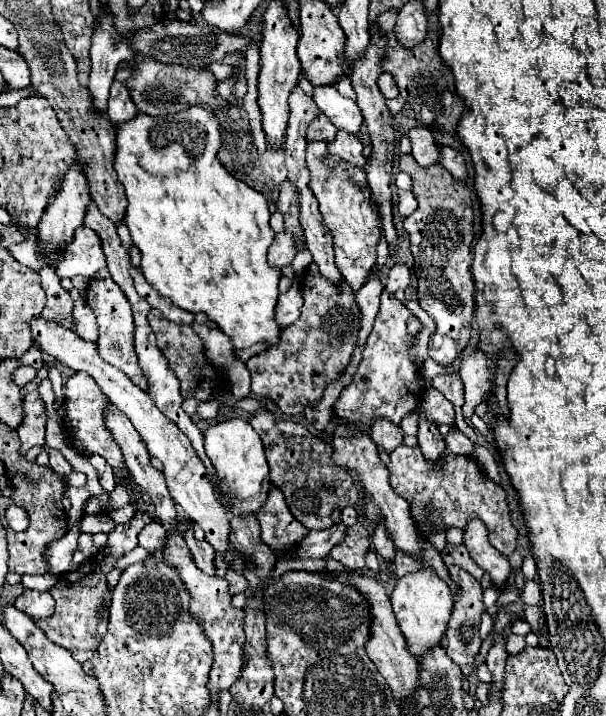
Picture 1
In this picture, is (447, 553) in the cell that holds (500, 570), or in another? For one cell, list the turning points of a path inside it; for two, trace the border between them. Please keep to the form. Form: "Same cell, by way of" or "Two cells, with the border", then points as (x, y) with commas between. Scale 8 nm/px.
Two cells, with the border (463, 545), (468, 549), (472, 560), (485, 571)

